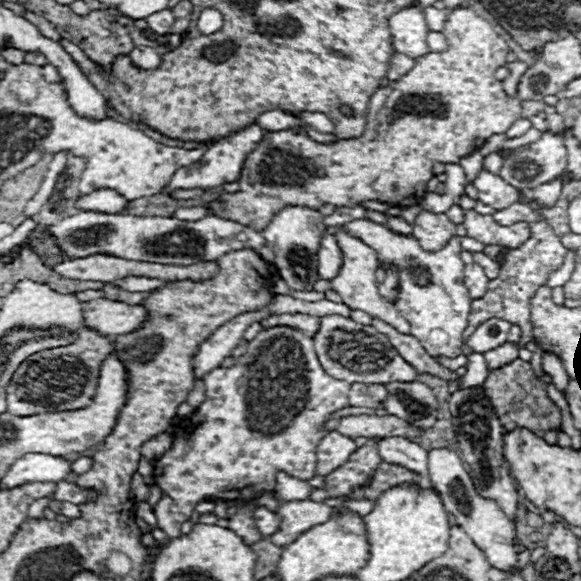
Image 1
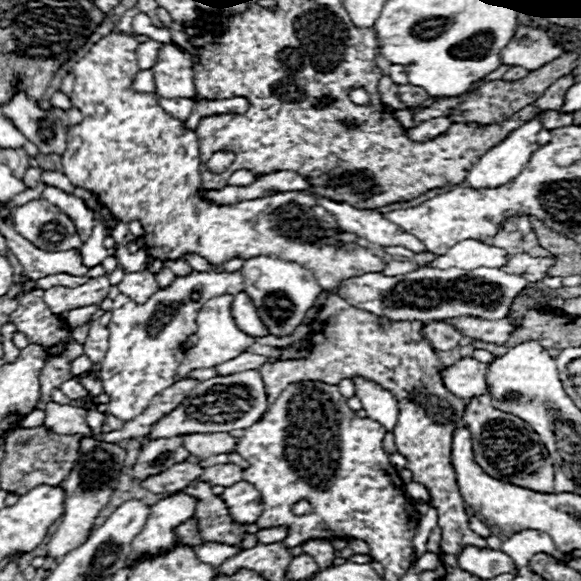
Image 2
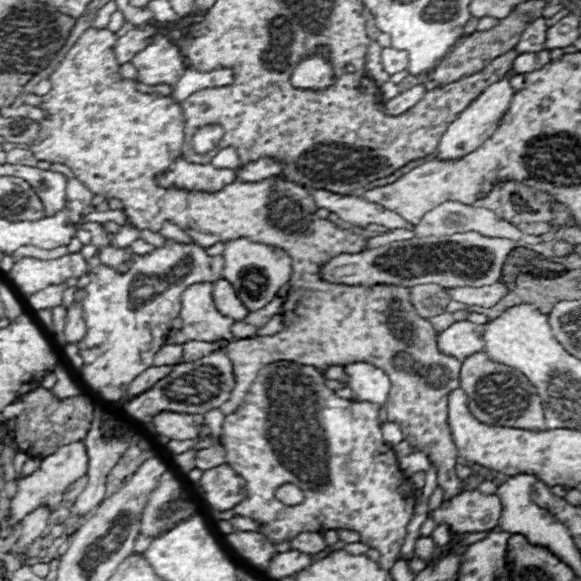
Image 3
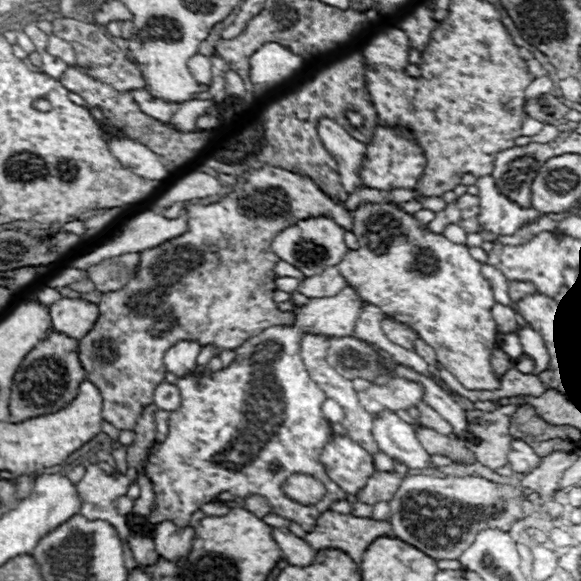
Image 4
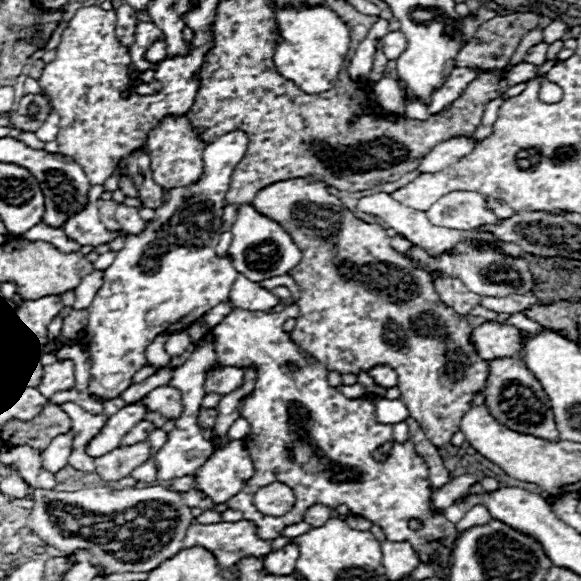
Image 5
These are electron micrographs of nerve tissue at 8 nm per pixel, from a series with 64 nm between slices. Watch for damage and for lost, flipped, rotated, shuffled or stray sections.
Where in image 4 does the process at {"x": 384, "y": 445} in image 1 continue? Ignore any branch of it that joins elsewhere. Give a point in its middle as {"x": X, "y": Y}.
{"x": 442, "y": 516}

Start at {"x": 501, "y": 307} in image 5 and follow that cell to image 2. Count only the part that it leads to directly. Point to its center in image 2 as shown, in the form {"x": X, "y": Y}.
{"x": 498, "y": 331}

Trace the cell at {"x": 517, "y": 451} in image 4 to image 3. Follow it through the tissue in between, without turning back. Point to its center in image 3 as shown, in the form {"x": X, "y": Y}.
{"x": 45, "y": 487}

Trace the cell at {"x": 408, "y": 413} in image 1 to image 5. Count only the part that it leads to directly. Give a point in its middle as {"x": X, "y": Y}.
{"x": 139, "y": 433}

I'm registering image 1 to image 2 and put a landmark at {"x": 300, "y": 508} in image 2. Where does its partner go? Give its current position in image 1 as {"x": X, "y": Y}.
{"x": 277, "y": 467}

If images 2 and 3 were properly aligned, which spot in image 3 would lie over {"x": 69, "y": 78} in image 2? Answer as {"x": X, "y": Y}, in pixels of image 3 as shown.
{"x": 46, "y": 87}

